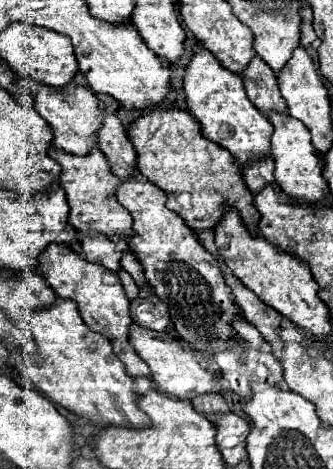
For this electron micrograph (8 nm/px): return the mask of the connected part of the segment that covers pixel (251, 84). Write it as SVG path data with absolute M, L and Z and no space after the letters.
M255 55L249 61L249 65L241 73L241 79L245 85L247 97L259 111L287 113L287 105L285 105L285 101L279 93L279 87L277 87L275 71L259 55Z

